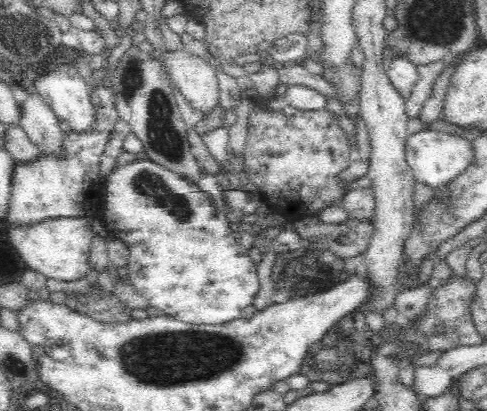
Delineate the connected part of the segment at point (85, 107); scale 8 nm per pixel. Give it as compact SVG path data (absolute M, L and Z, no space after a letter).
M63 66L55 72L48 72L39 77L33 86L44 103L48 104L60 121L68 124L70 132L74 134L93 134L96 122L97 111L92 102L92 91L85 81L79 76L76 67Z

